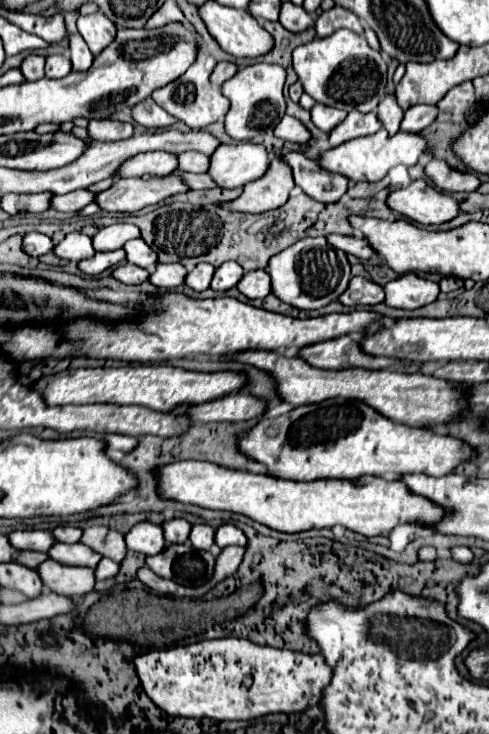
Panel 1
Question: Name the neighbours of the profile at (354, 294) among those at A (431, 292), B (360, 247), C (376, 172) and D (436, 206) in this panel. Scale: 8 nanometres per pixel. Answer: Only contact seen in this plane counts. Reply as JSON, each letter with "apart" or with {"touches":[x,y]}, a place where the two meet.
{"A":{"touches":[384,293]},"B":"apart","C":"apart","D":"apart"}

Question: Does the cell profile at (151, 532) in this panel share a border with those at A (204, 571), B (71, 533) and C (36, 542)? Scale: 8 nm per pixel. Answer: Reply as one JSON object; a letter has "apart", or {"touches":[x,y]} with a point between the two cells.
{"A":{"touches":[157,553]},"B":"apart","C":"apart"}

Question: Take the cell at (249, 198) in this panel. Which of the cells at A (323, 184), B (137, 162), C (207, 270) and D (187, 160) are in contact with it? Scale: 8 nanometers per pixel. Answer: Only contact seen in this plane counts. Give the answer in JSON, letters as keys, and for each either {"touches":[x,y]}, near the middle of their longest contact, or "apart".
{"A":{"touches":[290,167]},"B":"apart","C":"apart","D":"apart"}

